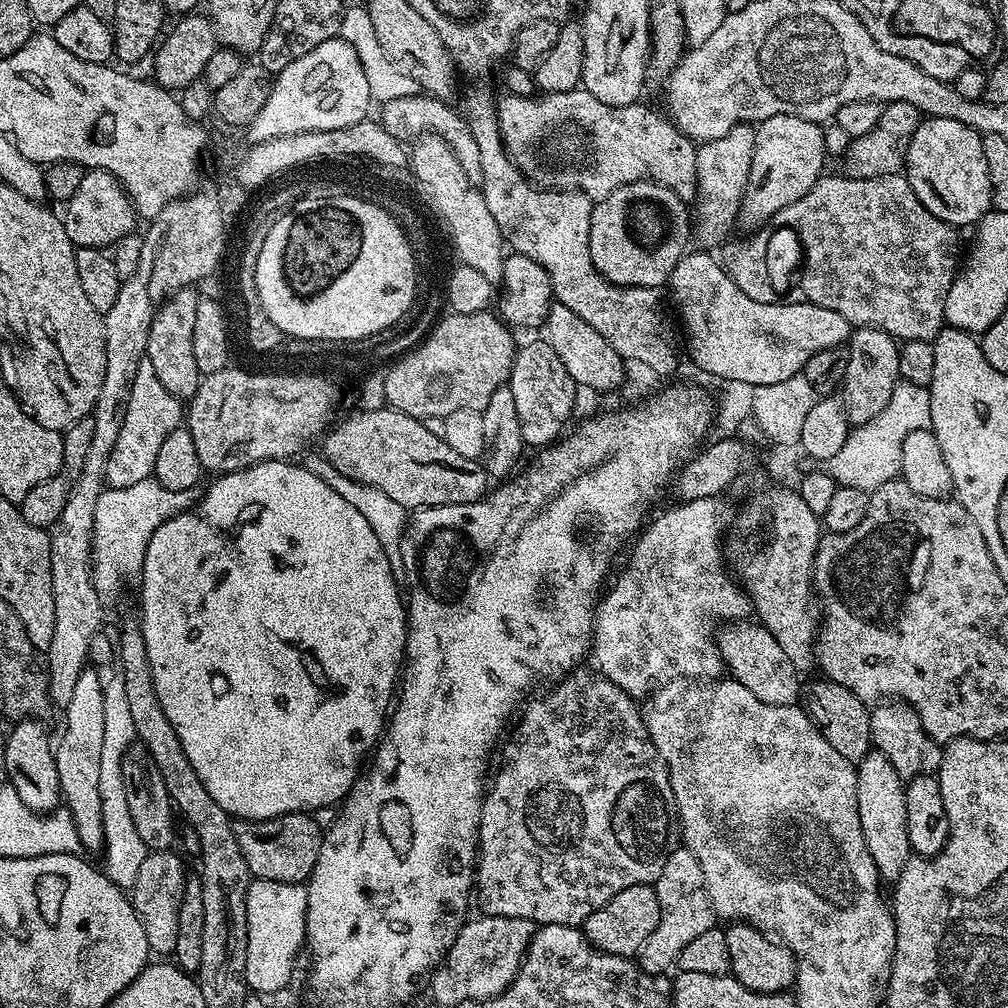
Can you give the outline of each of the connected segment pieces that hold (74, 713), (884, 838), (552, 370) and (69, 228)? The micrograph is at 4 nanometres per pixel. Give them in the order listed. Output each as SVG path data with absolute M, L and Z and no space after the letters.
M86 666L78 674L70 706L62 710L64 733L54 744L60 794L63 803L74 818L78 838L85 849L99 853L104 846L104 815L102 814L102 738L106 738L106 706L101 673L95 667Z
M878 751L868 752L858 762L856 789L858 790L858 820L862 822L862 834L866 838L866 850L874 858L874 866L884 882L895 882L913 855L910 838L906 834L906 784L890 766L890 758Z
M546 342L539 343L528 344L525 348L523 345L517 351L507 382L514 394L514 407L518 410L518 426L522 426L522 438L528 446L547 446L565 431L564 423L572 416L572 403L578 393L578 385L570 374L566 374L562 358L558 358Z
M93 168L85 171L78 190L63 205L62 219L66 226L66 234L70 234L70 242L77 248L103 248L111 249L113 244L117 244L122 238L129 236L131 232L137 231L138 213L136 207L132 205L132 198L128 191L124 189L120 182L114 178L114 174L104 171L103 168Z

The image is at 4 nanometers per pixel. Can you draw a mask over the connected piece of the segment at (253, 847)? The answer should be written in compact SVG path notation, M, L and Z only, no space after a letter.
M291 812L269 820L236 820L233 823L234 838L238 838L238 847L242 850L242 858L246 858L246 866L257 880L270 882L286 882L287 884L304 884L312 875L318 862L320 847L324 841L322 824L316 821L315 815L307 812Z

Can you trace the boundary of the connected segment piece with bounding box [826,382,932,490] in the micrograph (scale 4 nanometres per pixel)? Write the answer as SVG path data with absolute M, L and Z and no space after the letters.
M900 382L877 417L851 429L842 450L826 462L827 471L831 472L839 486L865 490L882 486L882 482L890 482L901 475L902 446L906 436L911 431L931 429L931 426L927 387Z

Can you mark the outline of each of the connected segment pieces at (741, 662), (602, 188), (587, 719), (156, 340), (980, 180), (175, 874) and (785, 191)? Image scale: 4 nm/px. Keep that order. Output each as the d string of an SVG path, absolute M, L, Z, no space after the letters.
M728 622L719 629L718 643L720 645L720 656L724 659L725 669L730 673L731 679L737 680L754 698L771 704L796 704L802 692L802 676L796 667L786 658L782 646L774 642L774 634L766 630L759 622Z
M584 87L575 88L569 92L549 92L537 96L513 96L505 95L504 101L496 104L496 115L500 117L500 136L504 139L504 148L508 151L508 157L517 164L527 180L532 181L538 188L547 188L557 192L581 192L590 197L594 202L605 200L616 188L621 188L634 182L653 180L656 184L666 186L678 194L685 202L696 199L696 149L697 145L691 137L680 132L671 119L659 116L652 108L647 108L644 102L627 104L626 106L606 106L606 102L598 102L594 94L590 94Z
M576 670L563 677L555 686L549 687L552 689L545 696L538 697L525 710L524 717L508 744L504 765L501 766L496 781L493 784L491 781L487 789L484 805L480 808L479 856L474 876L474 892L480 898L479 911L483 915L526 918L541 925L583 925L587 916L606 906L606 902L610 902L614 894L626 890L626 886L655 885L656 879L662 874L662 866L666 866L666 858L670 858L670 854L681 843L680 818L676 814L676 799L670 786L668 767L650 738L645 717L636 709L637 701L614 686L614 682L601 676L599 671L584 671Z
M179 288L173 296L169 296L154 314L154 322L150 322L150 338L146 358L150 366L154 366L154 374L158 374L158 382L170 390L177 400L191 401L198 390L202 373L198 370L198 362L194 362L194 314L201 297L194 294L193 289Z
M954 118L921 119L914 138L910 138L906 175L914 194L918 194L918 202L934 218L942 218L957 230L964 230L967 224L976 226L992 208L990 170L986 170L981 133Z
M149 851L148 857L138 869L138 878L130 889L132 905L142 922L142 930L146 930L146 942L153 953L174 953L174 944L178 938L178 910L184 893L186 871L184 872L184 864L180 861L181 853L177 852Z
M778 114L755 125L754 158L738 217L741 225L745 224L748 230L767 225L764 223L775 218L782 206L798 202L798 198L802 198L802 194L811 190L825 175L824 155L828 152L828 144L820 128L823 127L817 121L790 114Z

